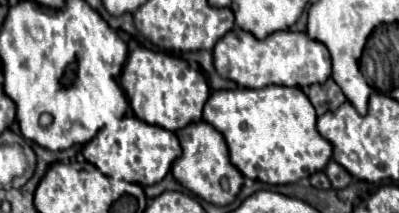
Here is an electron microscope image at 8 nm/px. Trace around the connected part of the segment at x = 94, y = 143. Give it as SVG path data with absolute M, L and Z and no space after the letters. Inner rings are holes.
M124 116L118 126L102 128L96 138L84 144L84 158L94 164L108 178L122 178L140 186L150 186L160 182L176 158L182 156L182 148L174 132L160 126L150 126L136 116Z

